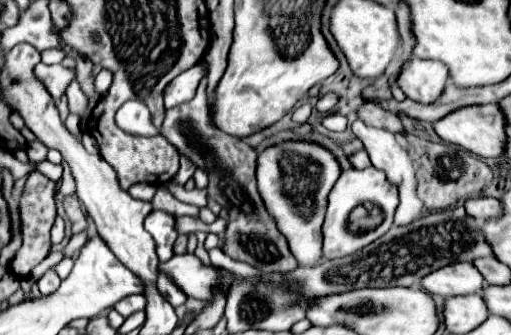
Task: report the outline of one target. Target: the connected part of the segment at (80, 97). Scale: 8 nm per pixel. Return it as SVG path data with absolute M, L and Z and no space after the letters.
M77 81L71 83L71 87L69 87L69 91L67 91L67 99L69 99L69 113L75 113L75 115L79 115L79 117L83 119L85 113L87 113L89 101L87 101L87 97L83 95L83 91L81 91L81 87L79 87Z

